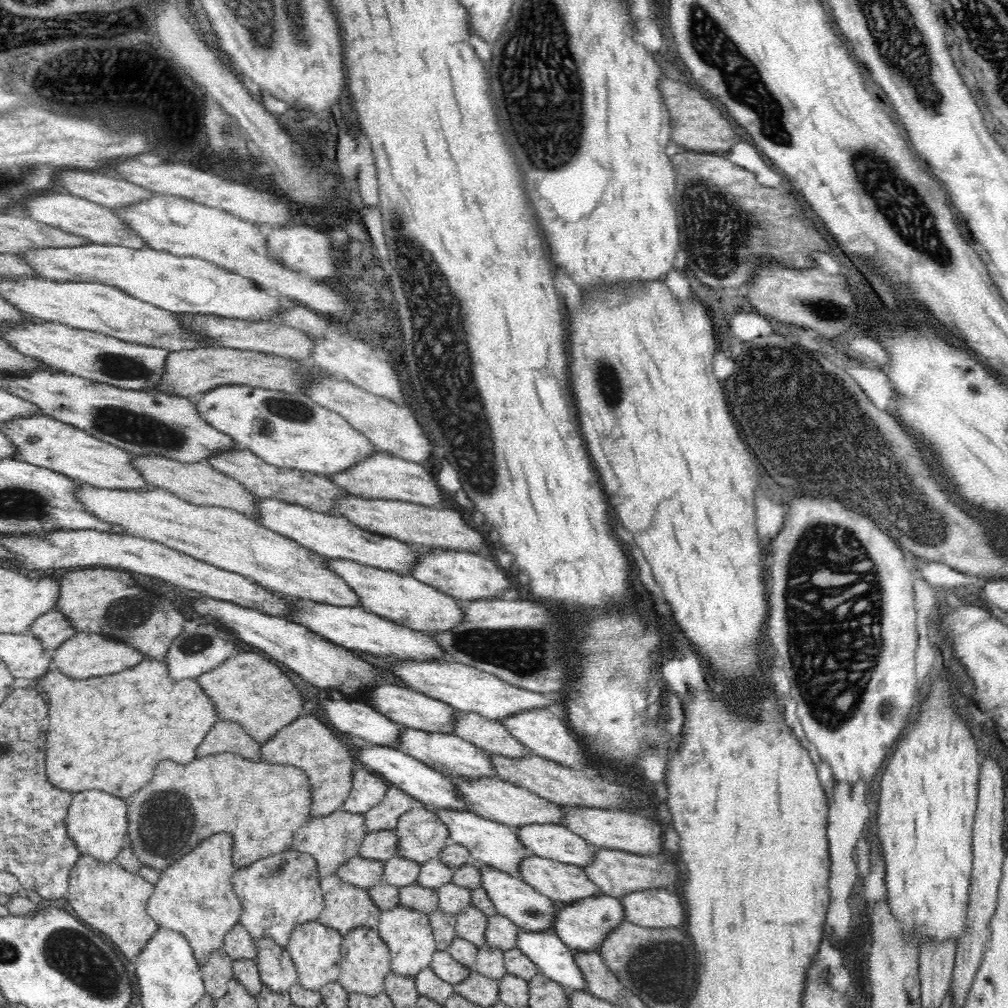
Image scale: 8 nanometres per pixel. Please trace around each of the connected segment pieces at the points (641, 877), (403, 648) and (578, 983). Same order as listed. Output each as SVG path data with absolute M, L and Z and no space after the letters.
M596 848L596 858L584 866L584 872L596 885L600 886L603 894L612 898L622 898L636 890L652 890L652 888L670 887L678 880L678 868L674 868L663 856L642 856L623 850L610 850L609 848Z
M292 599L289 619L353 652L371 652L378 656L392 656L394 660L415 660L416 662L426 662L426 660L442 662L447 659L446 651L440 647L436 639L368 612L361 606L334 606L323 602Z
M522 930L518 934L517 947L538 966L541 974L571 991L587 992L585 977L576 965L572 949L554 932Z

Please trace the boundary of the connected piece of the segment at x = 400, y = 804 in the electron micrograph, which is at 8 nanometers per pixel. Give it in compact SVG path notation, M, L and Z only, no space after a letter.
M392 786L376 806L363 813L366 832L394 829L402 814L418 806L420 803L413 796Z

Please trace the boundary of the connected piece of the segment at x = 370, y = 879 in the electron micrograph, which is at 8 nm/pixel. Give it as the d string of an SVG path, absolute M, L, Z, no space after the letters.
M356 855L349 858L338 868L336 874L344 882L352 883L354 886L369 889L375 884L382 882L384 872L384 861L367 859Z

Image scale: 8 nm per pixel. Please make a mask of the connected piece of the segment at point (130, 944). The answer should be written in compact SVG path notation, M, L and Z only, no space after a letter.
M83 854L69 874L69 891L65 898L76 914L97 933L104 932L126 958L134 958L146 946L160 926L147 913L147 902L155 885L146 881L139 872L124 869L115 861L104 863Z

